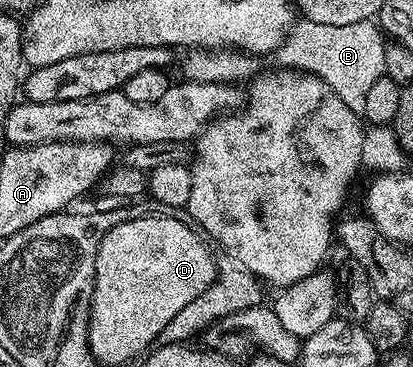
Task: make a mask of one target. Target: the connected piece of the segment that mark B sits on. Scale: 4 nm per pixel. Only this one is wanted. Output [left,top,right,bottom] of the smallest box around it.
[279,20,386,113]

